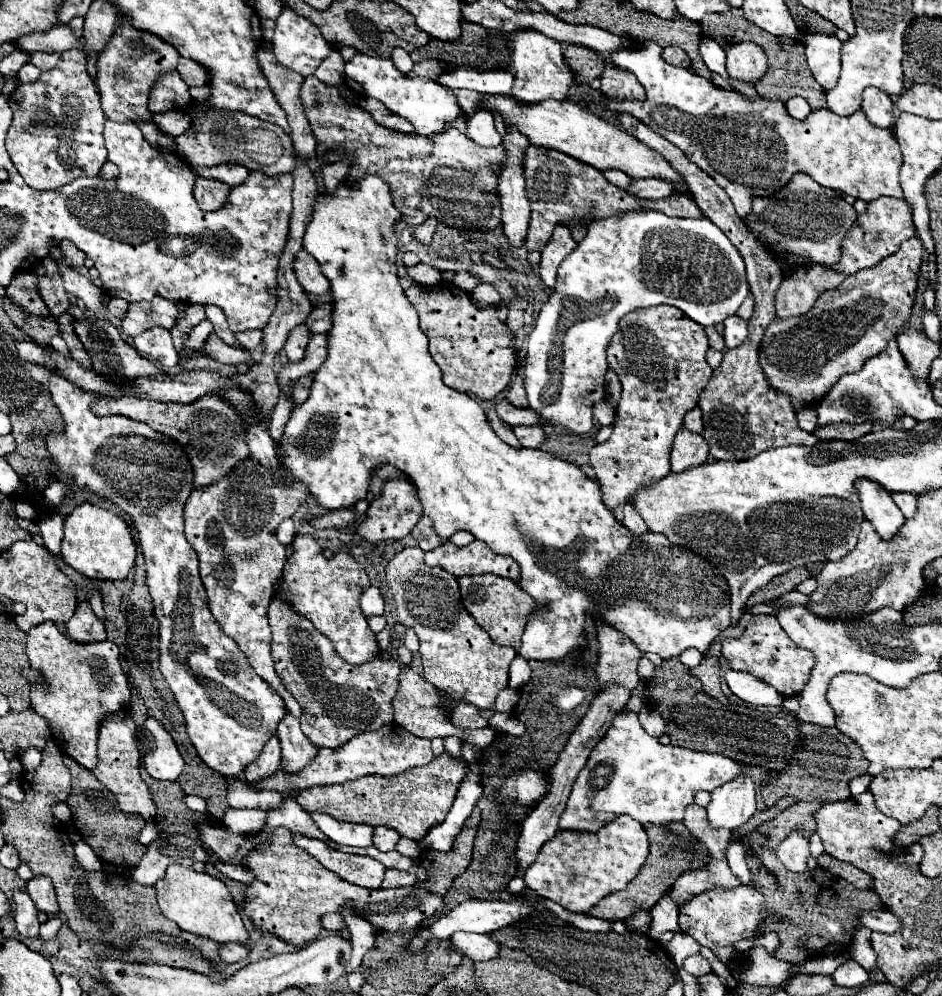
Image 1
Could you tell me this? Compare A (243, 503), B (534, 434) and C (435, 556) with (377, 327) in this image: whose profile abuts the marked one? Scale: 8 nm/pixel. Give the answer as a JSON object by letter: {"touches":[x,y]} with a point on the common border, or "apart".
{"A":{"touches":[301,484]},"B":{"touches":[530,447]},"C":{"touches":[502,554]}}

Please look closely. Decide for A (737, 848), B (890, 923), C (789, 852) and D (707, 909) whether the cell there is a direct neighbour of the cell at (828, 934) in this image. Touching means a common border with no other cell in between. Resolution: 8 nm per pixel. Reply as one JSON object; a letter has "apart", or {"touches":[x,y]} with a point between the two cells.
{"A":{"touches":[746,861]},"B":{"touches":[868,910]},"C":{"touches":[779,857]},"D":{"touches":[762,907]}}

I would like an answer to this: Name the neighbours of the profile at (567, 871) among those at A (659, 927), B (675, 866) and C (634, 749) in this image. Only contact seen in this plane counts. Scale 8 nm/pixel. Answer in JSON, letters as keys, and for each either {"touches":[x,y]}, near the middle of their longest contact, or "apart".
{"A":"apart","B":{"touches":[634,875]},"C":{"touches":[604,824]}}

